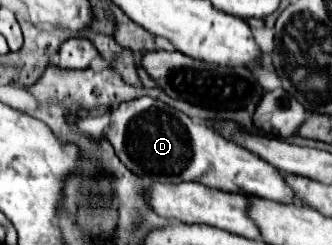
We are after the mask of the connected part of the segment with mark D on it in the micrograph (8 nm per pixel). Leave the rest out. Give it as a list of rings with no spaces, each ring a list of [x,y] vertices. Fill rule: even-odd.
[[[140,97],[132,99],[128,103],[120,103],[116,111],[110,111],[110,125],[104,129],[106,139],[112,143],[118,159],[144,183],[182,183],[182,181],[198,181],[206,187],[220,189],[220,191],[230,191],[230,193],[242,193],[242,195],[252,195],[252,197],[264,197],[280,203],[294,203],[294,191],[284,183],[284,175],[260,159],[258,155],[250,153],[244,147],[238,147],[230,139],[224,139],[220,133],[216,133],[212,127],[204,123],[194,123],[188,115],[182,111],[152,99],[152,97]]]

